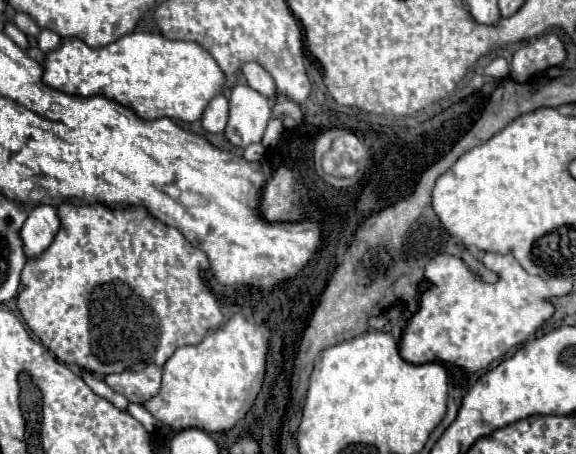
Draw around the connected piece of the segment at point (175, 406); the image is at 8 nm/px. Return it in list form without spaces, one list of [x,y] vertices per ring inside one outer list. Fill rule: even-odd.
[[[242,314],[228,320],[226,326],[208,334],[196,346],[178,348],[162,366],[160,392],[142,406],[174,432],[200,428],[204,432],[230,430],[246,416],[256,400],[266,368],[266,346],[270,330],[248,322]]]

